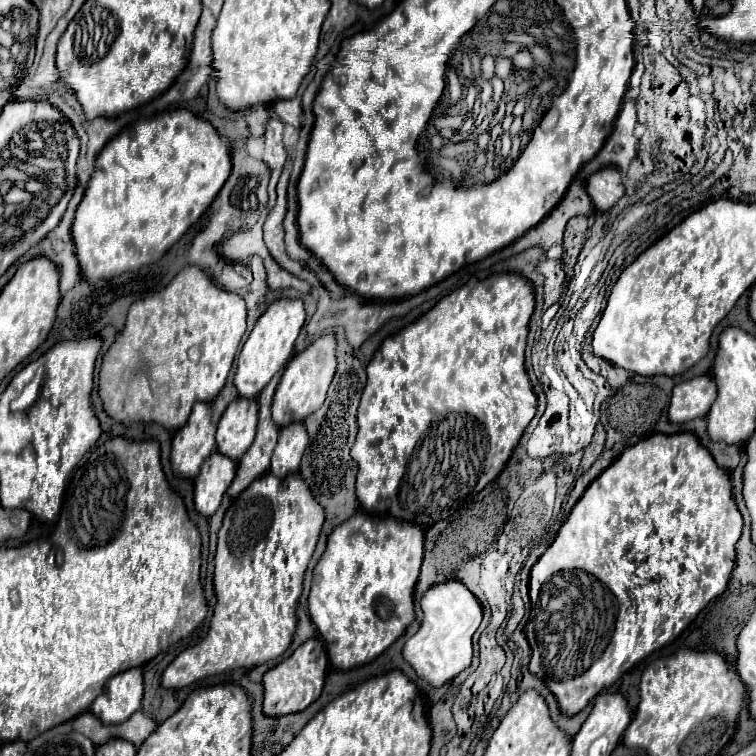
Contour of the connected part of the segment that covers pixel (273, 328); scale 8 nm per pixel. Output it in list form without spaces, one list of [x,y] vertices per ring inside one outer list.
[[[300,298],[278,300],[272,306],[268,306],[266,312],[258,318],[254,330],[250,332],[238,356],[234,384],[242,398],[258,398],[258,394],[272,380],[272,376],[286,366],[286,362],[294,354],[294,340],[298,338],[304,320],[306,320],[306,312],[304,312],[304,304]]]

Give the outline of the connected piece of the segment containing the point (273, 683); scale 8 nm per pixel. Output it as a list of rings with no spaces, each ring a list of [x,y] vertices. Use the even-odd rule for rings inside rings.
[[[316,638],[304,642],[300,648],[292,652],[292,656],[288,656],[286,660],[282,660],[278,666],[274,666],[264,674],[262,712],[266,716],[284,716],[308,708],[322,692],[326,668],[328,668],[328,656],[324,652],[324,644]]]

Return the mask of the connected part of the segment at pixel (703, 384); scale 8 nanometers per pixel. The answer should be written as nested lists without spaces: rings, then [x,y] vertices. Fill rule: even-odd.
[[[696,376],[678,382],[672,390],[668,420],[688,422],[694,418],[704,418],[716,398],[716,386],[710,376]]]

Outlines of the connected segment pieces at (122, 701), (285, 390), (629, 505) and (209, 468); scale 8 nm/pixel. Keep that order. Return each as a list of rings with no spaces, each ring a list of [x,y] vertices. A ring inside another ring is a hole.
[[[130,668],[108,680],[104,692],[92,702],[92,714],[104,724],[124,722],[142,704],[142,670]]]
[[[326,334],[314,340],[304,352],[296,354],[288,362],[272,404],[272,420],[276,426],[282,428],[282,426],[288,426],[290,422],[302,422],[306,416],[314,414],[324,404],[328,386],[336,372],[334,350],[336,350],[336,338],[334,334]]]
[[[680,432],[680,434],[652,434],[650,438],[640,440],[638,444],[626,448],[618,460],[614,460],[588,488],[586,494],[578,500],[578,504],[572,508],[568,520],[562,524],[556,540],[548,546],[548,550],[540,556],[540,560],[530,570],[530,602],[532,602],[532,616],[524,624],[524,636],[532,648],[530,658],[530,672],[536,674],[540,680],[546,682],[550,692],[556,696],[558,706],[562,714],[574,716],[578,714],[594,696],[598,696],[602,690],[612,686],[624,672],[628,672],[634,664],[644,660],[654,650],[664,648],[672,640],[678,638],[682,630],[688,628],[688,624],[698,616],[698,612],[716,596],[720,596],[730,580],[730,574],[734,570],[734,544],[738,542],[742,534],[742,514],[734,502],[732,496],[732,484],[728,474],[714,462],[712,454],[698,442],[698,438],[692,432]]]
[[[220,452],[210,454],[210,458],[202,464],[194,482],[194,504],[202,516],[210,518],[218,510],[224,492],[234,480],[234,474],[236,462]]]

